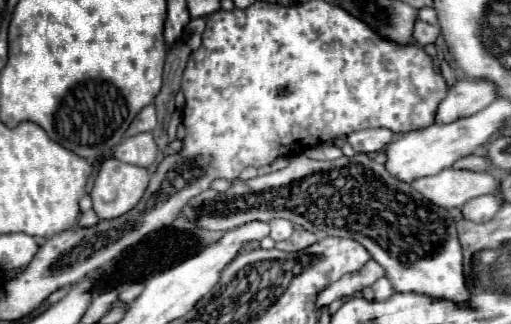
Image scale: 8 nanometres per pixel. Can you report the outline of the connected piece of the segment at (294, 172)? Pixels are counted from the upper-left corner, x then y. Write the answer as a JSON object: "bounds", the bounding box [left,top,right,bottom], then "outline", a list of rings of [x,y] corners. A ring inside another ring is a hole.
{"bounds":[182,153,470,305],"outline":[[[304,153],[294,155],[290,157],[290,165],[282,171],[260,175],[248,181],[234,179],[232,187],[224,193],[214,189],[202,191],[186,203],[182,217],[208,231],[228,231],[248,221],[270,221],[282,217],[308,231],[324,231],[326,235],[348,237],[362,243],[372,259],[384,267],[386,279],[396,293],[420,293],[424,297],[444,299],[456,305],[466,305],[470,299],[462,267],[462,247],[448,209],[436,207],[424,199],[410,183],[396,181],[384,165],[376,163],[370,155],[364,153],[354,157],[340,157],[334,161],[314,161]]]}

